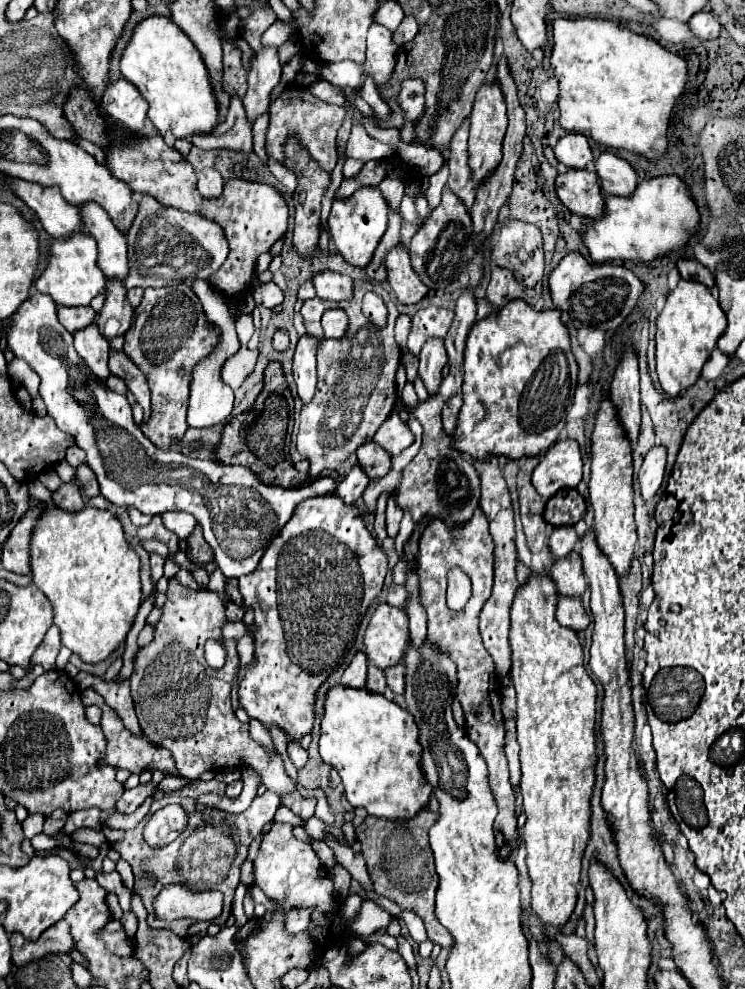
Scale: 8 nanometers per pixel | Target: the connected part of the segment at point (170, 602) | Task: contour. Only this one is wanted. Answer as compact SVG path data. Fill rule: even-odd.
M176 577L170 579L154 639L138 651L134 673L130 675L140 727L150 741L170 749L178 771L186 779L196 779L206 769L252 767L264 779L268 791L274 791L276 795L296 791L294 781L284 771L280 755L270 757L254 743L248 725L240 723L232 711L230 689L238 671L238 651L236 641L226 641L222 637L224 623L224 605L214 591L192 591L190 587L180 585ZM208 637L214 637L214 641L222 643L226 649L226 663L222 669L208 667L204 659Z

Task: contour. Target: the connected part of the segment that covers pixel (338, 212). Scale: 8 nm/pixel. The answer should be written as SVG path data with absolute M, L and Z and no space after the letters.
M376 187L358 189L358 193L354 193L348 199L336 199L328 217L328 231L338 253L344 257L346 263L362 269L370 263L374 249L378 247L382 235L386 233L386 227L388 227L388 205Z

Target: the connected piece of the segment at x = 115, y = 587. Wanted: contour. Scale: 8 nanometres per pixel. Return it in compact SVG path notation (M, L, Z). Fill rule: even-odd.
M46 505L42 511L40 511L40 519L32 531L32 539L30 539L30 569L32 569L32 581L34 585L50 599L52 607L54 607L54 625L60 629L60 637L62 637L62 645L66 645L72 653L80 655L82 661L86 663L100 663L104 661L120 643L124 643L132 623L134 623L134 617L140 609L140 559L138 555L132 551L130 543L126 541L124 537L124 529L122 529L122 523L116 515L112 515L110 511L106 509L96 509L96 507L84 507L80 509L78 513L70 513L66 509L60 509L56 505Z

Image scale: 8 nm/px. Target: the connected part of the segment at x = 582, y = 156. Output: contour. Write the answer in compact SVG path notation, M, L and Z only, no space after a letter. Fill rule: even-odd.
M568 133L558 139L558 143L554 145L554 155L558 161L572 169L586 169L586 165L594 161L586 137L574 133Z

